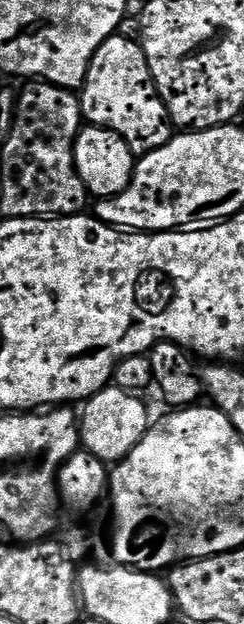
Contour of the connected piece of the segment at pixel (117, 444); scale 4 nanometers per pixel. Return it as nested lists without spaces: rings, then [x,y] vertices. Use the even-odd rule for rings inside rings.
[[[108,385],[98,392],[94,398],[84,403],[79,414],[79,442],[88,453],[94,454],[97,459],[106,464],[116,464],[129,455],[131,448],[143,440],[149,431],[151,417],[145,407],[144,397],[129,394],[115,385]]]

